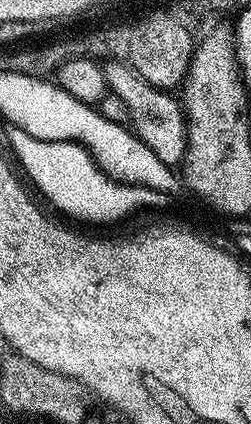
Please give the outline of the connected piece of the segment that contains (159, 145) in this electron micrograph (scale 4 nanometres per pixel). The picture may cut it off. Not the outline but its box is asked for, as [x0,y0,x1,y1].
[104,62,188,168]

